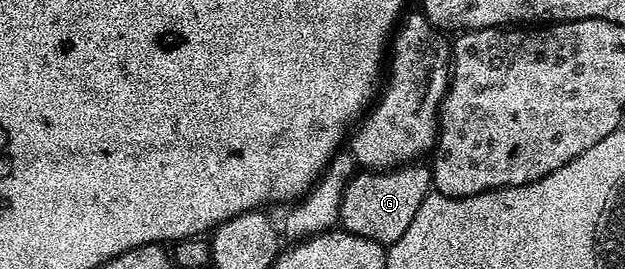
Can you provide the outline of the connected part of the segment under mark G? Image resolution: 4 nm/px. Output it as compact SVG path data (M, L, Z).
M412 162L401 168L360 171L351 177L343 191L339 211L342 231L389 246L405 234L409 222L413 222L421 202L432 188L430 167L423 162Z

